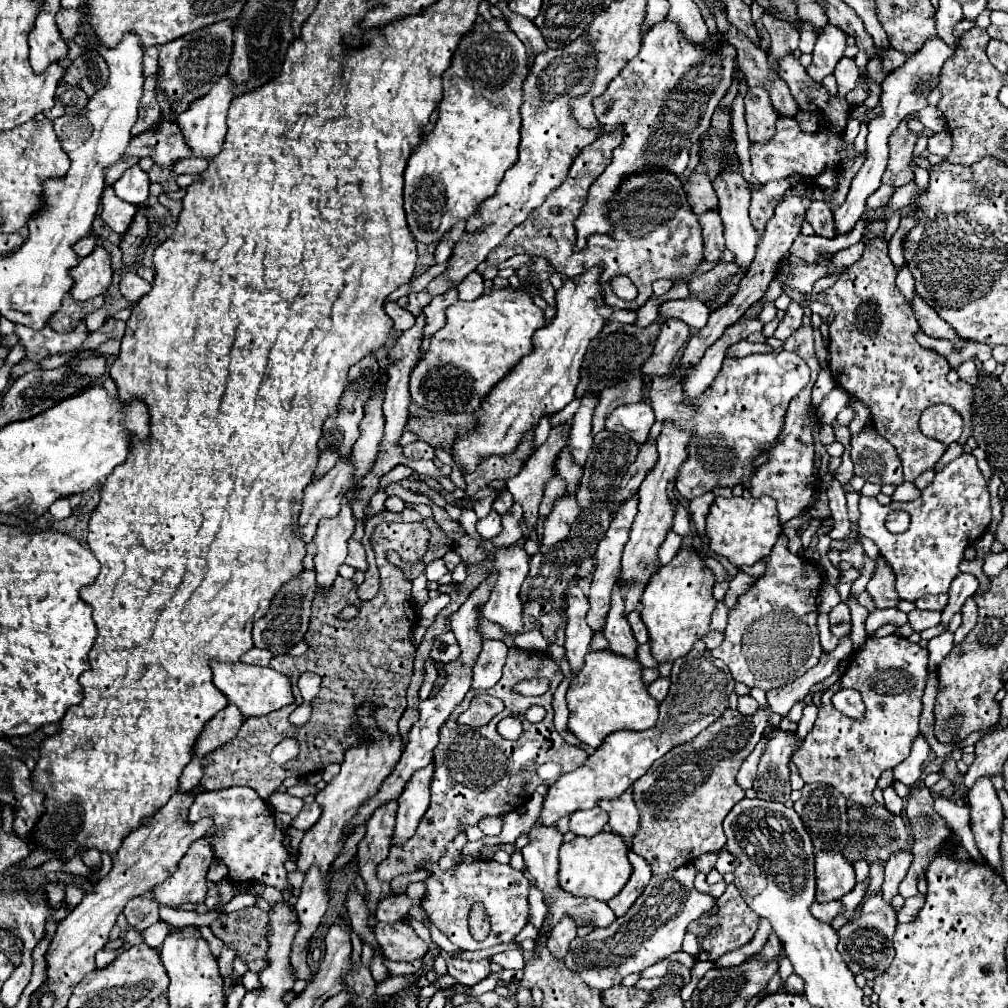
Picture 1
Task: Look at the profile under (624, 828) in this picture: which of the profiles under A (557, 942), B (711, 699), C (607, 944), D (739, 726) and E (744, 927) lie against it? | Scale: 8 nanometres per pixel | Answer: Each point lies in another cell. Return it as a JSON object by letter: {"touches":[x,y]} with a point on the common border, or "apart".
{"A":"apart","B":{"touches":[613,798]},"C":"apart","D":{"touches":[638,814]},"E":"apart"}

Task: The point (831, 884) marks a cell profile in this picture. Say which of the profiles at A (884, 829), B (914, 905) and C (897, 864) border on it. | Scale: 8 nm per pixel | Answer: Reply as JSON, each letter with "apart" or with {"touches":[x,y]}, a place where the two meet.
{"A":{"touches":[846,859]},"B":"apart","C":"apart"}

